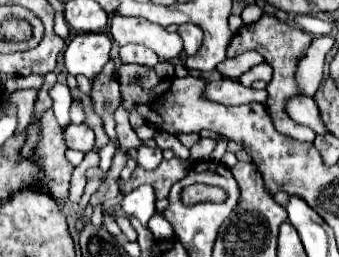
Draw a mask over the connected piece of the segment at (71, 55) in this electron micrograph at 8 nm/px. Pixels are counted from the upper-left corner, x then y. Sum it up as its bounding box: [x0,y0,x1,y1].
[64,32,110,80]

